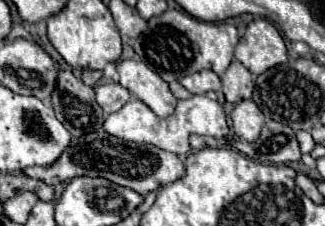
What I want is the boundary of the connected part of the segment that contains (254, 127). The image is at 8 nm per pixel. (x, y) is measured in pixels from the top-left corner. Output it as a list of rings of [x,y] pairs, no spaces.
[[[252,100],[236,102],[230,118],[232,118],[234,132],[240,140],[254,142],[260,136],[260,130],[264,126],[264,114]]]

